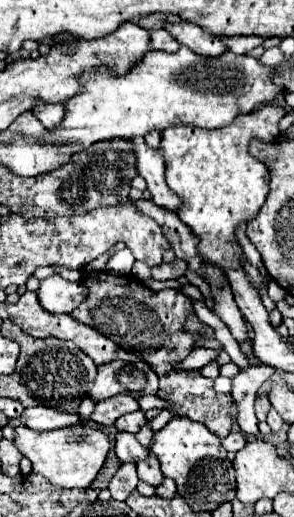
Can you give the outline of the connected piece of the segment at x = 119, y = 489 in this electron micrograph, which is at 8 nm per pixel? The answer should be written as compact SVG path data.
M123 463L119 467L119 471L115 473L115 477L111 479L109 483L109 491L111 491L111 497L113 499L119 499L119 501L125 501L131 491L135 491L139 483L139 477L137 477L137 471L135 471L135 465L133 463Z

